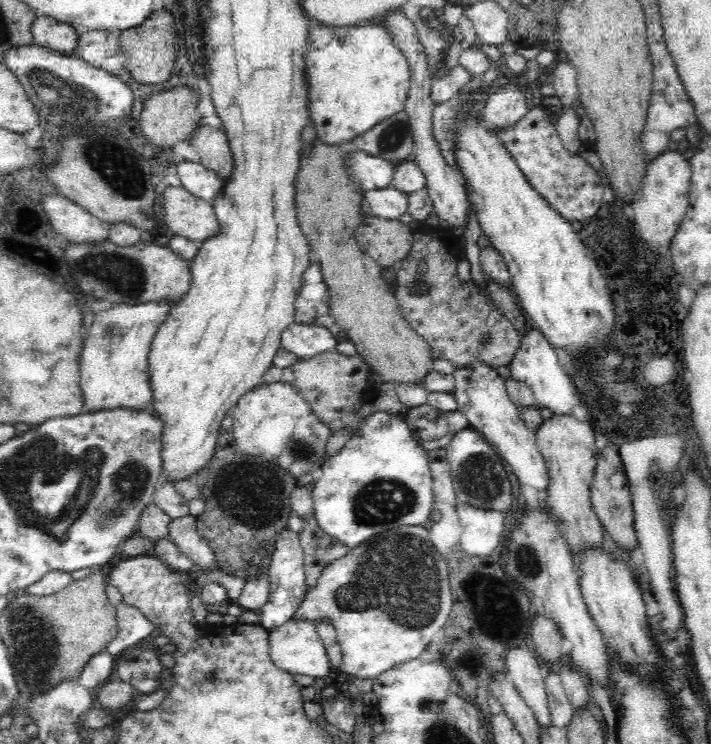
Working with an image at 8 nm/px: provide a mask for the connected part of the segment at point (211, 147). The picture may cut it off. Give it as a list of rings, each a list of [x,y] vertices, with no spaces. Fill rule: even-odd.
[[[202,126],[193,130],[194,138],[189,137],[186,141],[198,154],[199,163],[205,168],[213,170],[218,178],[229,178],[234,169],[234,160],[226,133],[220,128]]]

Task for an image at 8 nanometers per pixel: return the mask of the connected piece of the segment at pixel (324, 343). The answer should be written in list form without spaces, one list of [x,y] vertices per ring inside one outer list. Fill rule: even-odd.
[[[293,323],[282,332],[280,344],[299,360],[305,360],[335,350],[336,339],[322,326]]]

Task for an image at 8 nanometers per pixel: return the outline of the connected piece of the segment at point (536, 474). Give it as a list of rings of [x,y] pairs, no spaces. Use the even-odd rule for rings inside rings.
[[[473,362],[468,366],[458,367],[453,373],[453,379],[452,393],[457,400],[460,412],[467,418],[470,428],[494,449],[498,449],[498,454],[511,466],[517,480],[529,494],[547,490],[550,478],[543,454],[536,444],[535,432],[529,430],[520,418],[519,406],[510,400],[504,386],[504,378],[486,363]]]

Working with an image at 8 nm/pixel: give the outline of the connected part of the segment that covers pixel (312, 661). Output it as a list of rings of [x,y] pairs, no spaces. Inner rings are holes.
[[[290,619],[269,631],[270,654],[275,665],[290,674],[304,674],[312,678],[324,678],[331,670],[326,647],[318,636],[314,621]]]

